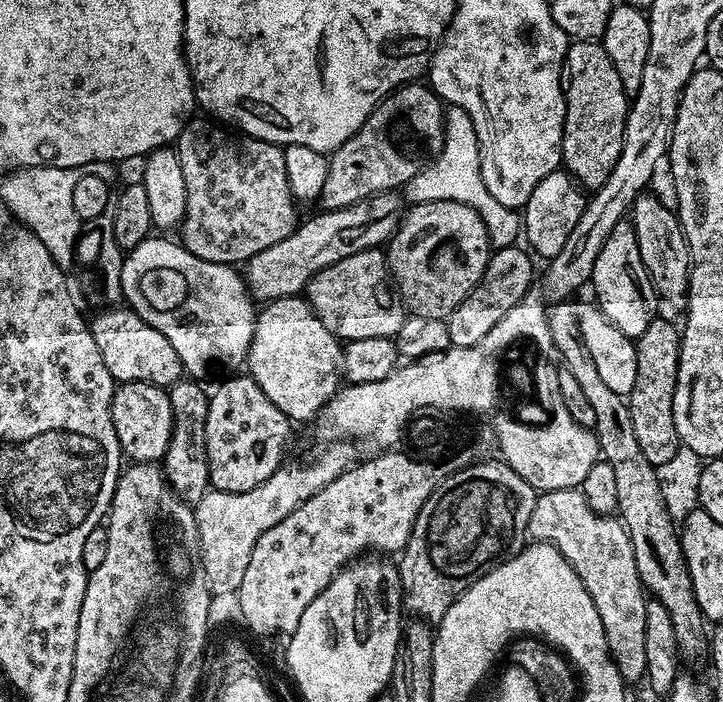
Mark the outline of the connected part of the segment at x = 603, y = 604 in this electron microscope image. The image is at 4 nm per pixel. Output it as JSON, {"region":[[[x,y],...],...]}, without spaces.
{"region":[[[567,488],[537,495],[534,510],[530,510],[528,536],[533,541],[554,545],[568,559],[578,578],[582,578],[586,594],[590,594],[594,606],[598,606],[598,618],[602,618],[602,630],[606,630],[606,646],[614,666],[618,666],[618,674],[625,685],[632,686],[639,680],[641,683],[648,675],[646,602],[649,597],[638,578],[634,546],[630,546],[623,523],[611,515],[603,516],[590,510],[590,502],[586,502],[579,488]]]}

